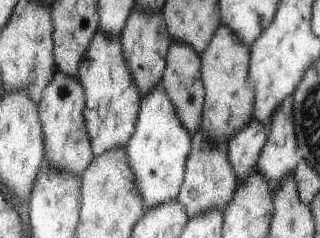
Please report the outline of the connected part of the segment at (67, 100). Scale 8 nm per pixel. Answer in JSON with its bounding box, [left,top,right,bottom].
[39,72,95,175]

